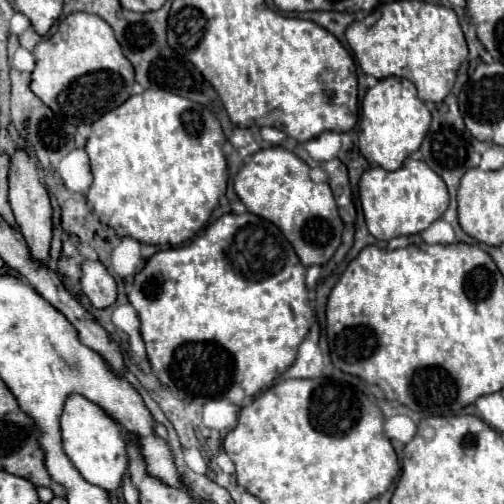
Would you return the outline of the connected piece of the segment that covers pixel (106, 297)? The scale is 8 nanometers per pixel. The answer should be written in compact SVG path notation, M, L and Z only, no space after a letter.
M98 260L82 262L80 288L90 298L92 306L96 306L96 308L108 308L116 302L116 282L108 274L104 264Z

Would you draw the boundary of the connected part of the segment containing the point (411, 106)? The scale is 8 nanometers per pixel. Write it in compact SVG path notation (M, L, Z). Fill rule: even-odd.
M384 78L374 88L370 88L362 100L362 116L358 122L358 138L360 138L358 146L360 146L362 156L370 164L376 164L392 172L392 170L398 170L404 164L404 160L420 148L428 128L430 128L430 112L424 106L424 102L416 96L416 86L404 78Z

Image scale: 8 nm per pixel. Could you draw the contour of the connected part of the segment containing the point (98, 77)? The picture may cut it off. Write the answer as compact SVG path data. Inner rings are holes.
M74 12L74 14L66 16L60 22L56 34L52 34L48 40L42 40L34 48L34 58L36 58L36 68L32 72L32 92L46 106L50 106L60 118L64 118L66 122L72 122L72 126L92 124L100 116L118 108L120 104L124 104L132 96L134 68L128 62L128 58L122 54L122 48L116 42L110 24L106 24L96 14Z

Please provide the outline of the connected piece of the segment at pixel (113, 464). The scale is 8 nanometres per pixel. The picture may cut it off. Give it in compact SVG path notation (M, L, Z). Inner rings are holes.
M72 394L66 400L64 412L62 412L62 446L66 456L72 460L78 472L90 484L106 492L112 492L120 486L122 476L126 472L124 458L128 458L124 434L118 428L118 424L106 416L106 412L100 406L86 400L84 396Z

